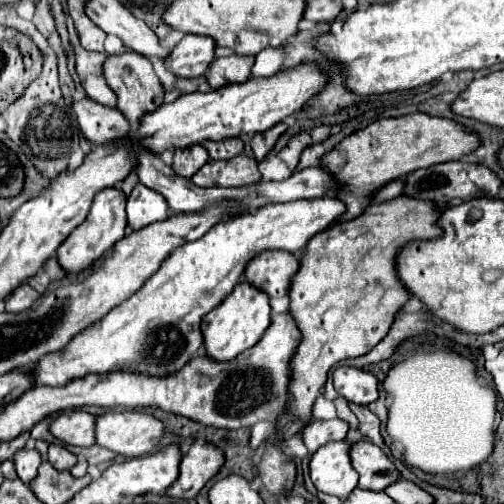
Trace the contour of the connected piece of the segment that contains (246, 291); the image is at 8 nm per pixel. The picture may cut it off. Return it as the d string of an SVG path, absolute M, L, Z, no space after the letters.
M247 281L239 283L233 289L233 293L221 305L217 305L213 311L207 313L207 317L203 317L201 331L203 331L203 337L205 337L207 355L215 361L235 359L239 353L253 347L261 339L261 335L265 333L265 329L271 323L269 315L271 315L269 295L265 291L253 287Z

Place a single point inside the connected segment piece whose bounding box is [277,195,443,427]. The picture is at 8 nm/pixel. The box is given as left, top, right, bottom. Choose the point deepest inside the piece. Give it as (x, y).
(345, 297)

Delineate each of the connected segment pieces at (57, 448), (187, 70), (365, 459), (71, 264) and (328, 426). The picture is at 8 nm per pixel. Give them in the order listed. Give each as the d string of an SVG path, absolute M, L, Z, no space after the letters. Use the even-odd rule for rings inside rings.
M51 443L49 445L49 453L47 459L53 463L55 469L63 471L63 469L71 469L77 463L77 455L73 455L71 451L67 451L61 443Z
M185 35L171 51L171 57L165 61L165 67L177 77L201 77L215 61L215 51L217 45L213 37Z
M359 441L351 447L351 461L359 473L359 487L369 491L385 491L389 485L401 481L395 463L371 441Z
M117 187L99 191L95 195L95 199L93 199L87 221L83 221L83 225L79 225L79 229L75 229L63 241L63 245L57 249L57 257L59 257L61 267L65 271L69 271L69 273L77 273L77 271L87 269L95 259L99 259L107 249L111 249L125 235L125 225L127 225L125 193L121 189L117 189Z
M339 417L329 419L329 421L311 421L303 429L303 441L305 441L309 453L315 453L321 445L325 445L329 441L345 439L347 431L349 431L349 423Z

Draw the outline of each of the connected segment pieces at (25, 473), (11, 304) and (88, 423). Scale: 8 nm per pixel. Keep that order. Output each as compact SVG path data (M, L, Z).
M19 449L13 457L13 463L17 467L19 479L23 483L29 483L37 473L37 467L41 463L41 455L35 449Z
M23 283L23 285L19 285L19 289L15 289L15 293L11 293L11 297L5 301L5 311L9 311L9 313L19 313L19 311L23 311L23 309L29 309L37 299L39 299L39 293L37 293L31 285Z
M65 411L51 423L51 433L69 445L95 445L95 421L99 415L87 411Z

